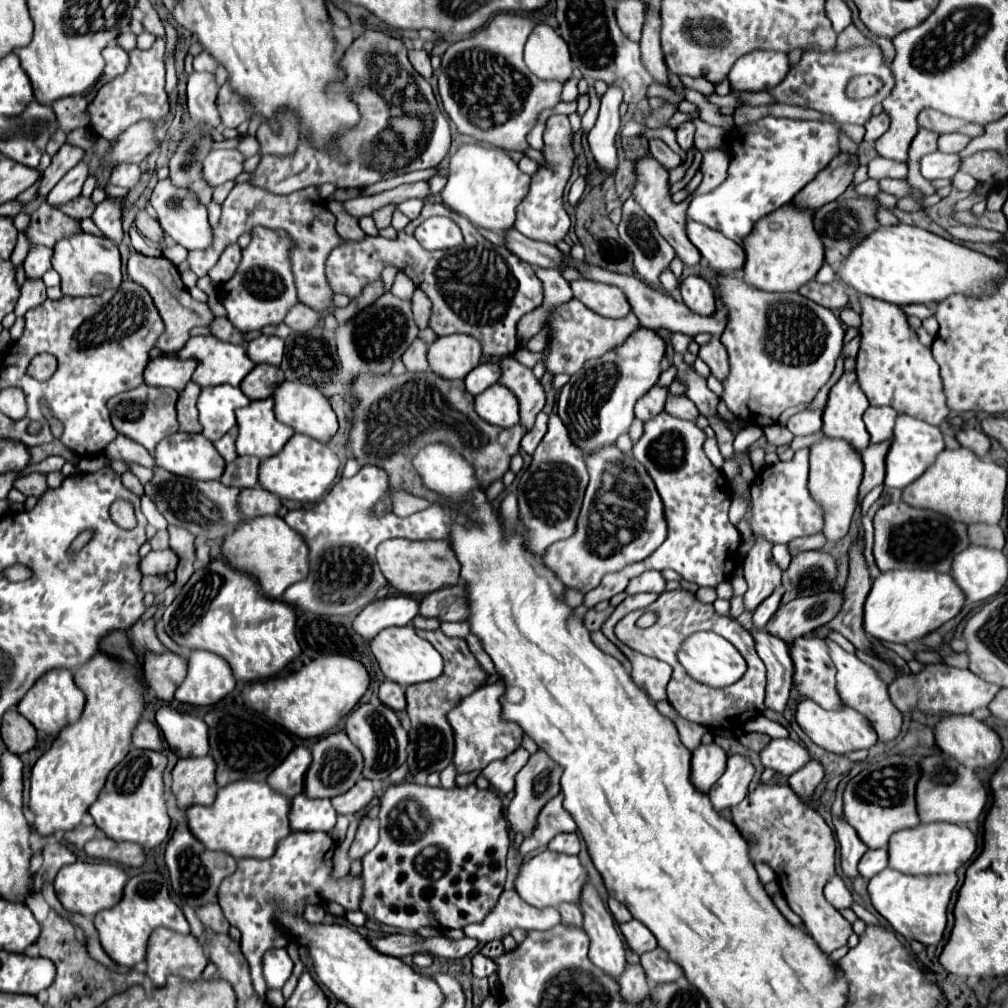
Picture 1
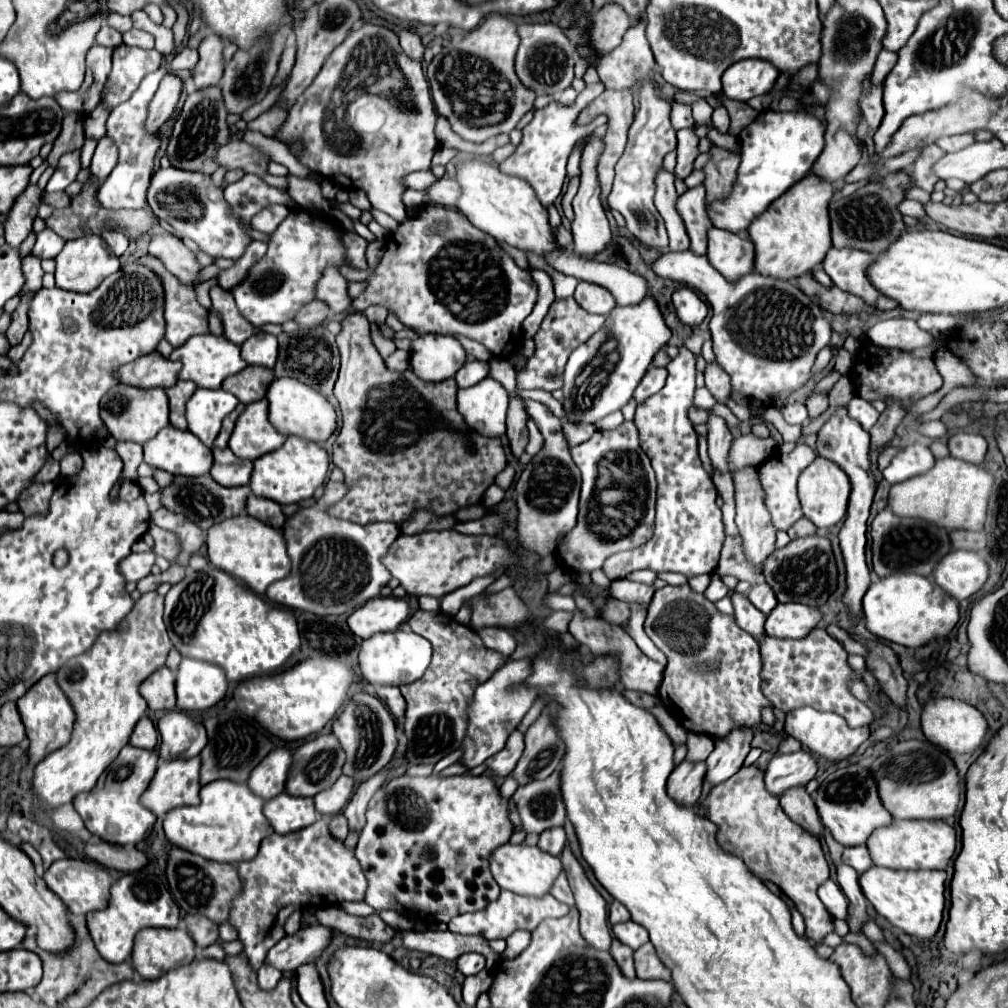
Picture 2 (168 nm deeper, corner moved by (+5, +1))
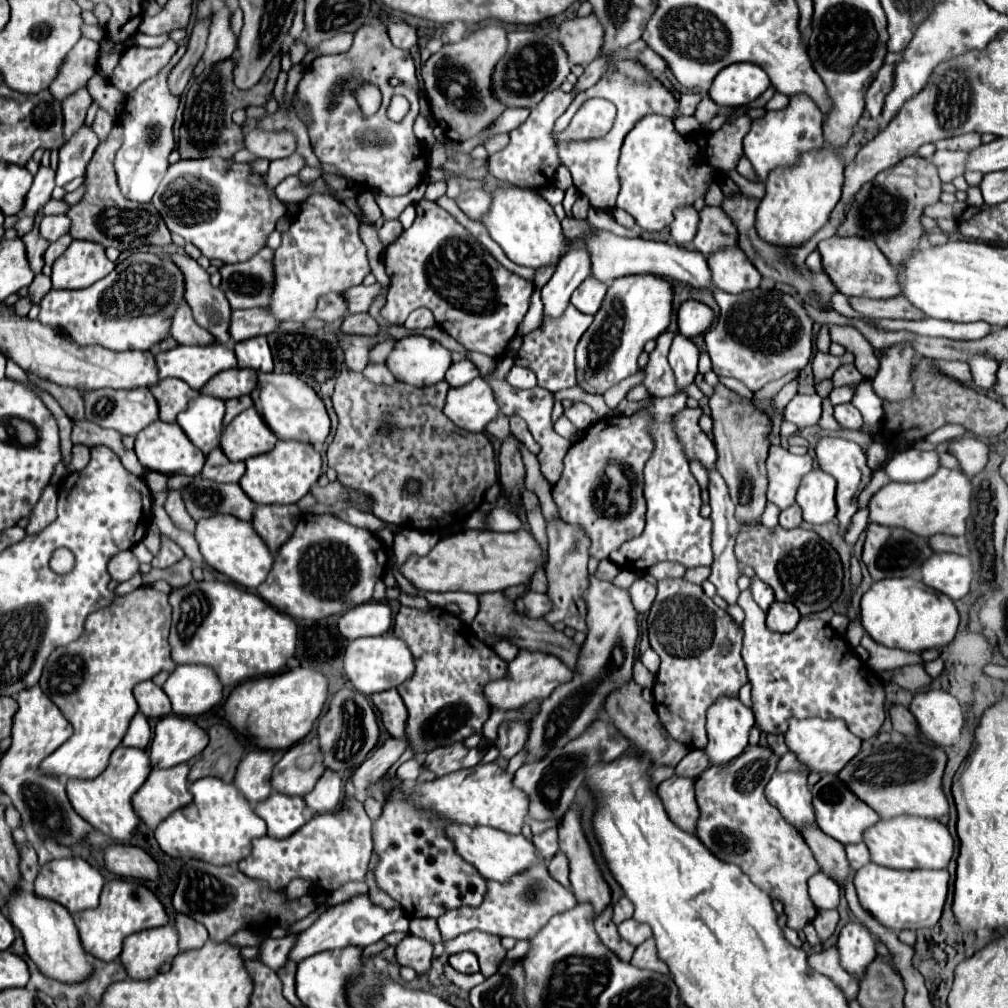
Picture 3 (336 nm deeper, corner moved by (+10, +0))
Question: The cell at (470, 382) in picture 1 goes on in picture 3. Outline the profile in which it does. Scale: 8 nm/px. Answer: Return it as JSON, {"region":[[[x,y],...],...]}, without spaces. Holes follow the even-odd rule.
{"region":[[[463,358],[463,360],[459,360],[459,362],[455,362],[455,364],[449,366],[449,372],[445,374],[445,380],[447,380],[453,388],[457,388],[457,386],[463,386],[463,384],[471,382],[471,380],[477,378],[477,376],[479,376],[477,366],[475,366],[473,362],[469,362],[467,358]]]}

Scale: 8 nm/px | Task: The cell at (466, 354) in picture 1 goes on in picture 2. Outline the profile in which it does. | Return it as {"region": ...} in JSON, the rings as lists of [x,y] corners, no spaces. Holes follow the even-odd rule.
{"region":[[[422,335],[412,341],[410,369],[424,381],[454,377],[466,363],[466,351],[452,335]]]}

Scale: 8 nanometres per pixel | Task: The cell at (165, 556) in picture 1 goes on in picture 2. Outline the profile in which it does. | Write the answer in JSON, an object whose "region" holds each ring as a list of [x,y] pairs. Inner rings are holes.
{"region":[[[152,551],[146,553],[132,553],[120,563],[120,573],[126,577],[126,581],[140,581],[146,575],[150,575],[152,565],[156,563],[156,555]]]}

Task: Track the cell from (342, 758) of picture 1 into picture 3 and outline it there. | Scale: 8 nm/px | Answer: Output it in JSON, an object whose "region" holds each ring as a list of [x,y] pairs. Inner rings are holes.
{"region":[[[313,742],[295,744],[273,768],[273,790],[287,796],[305,796],[325,772],[323,754]]]}

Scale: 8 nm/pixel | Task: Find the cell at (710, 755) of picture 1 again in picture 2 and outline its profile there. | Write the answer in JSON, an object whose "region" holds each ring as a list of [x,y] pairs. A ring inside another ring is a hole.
{"region":[[[682,761],[668,779],[668,791],[672,799],[676,799],[682,805],[696,805],[702,793],[704,775],[706,775],[706,763]]]}

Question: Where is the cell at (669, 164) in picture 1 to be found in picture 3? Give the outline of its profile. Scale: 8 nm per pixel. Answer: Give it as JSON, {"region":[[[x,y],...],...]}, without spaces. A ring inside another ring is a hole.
{"region":[[[679,208],[675,212],[675,220],[669,224],[671,228],[671,238],[677,244],[691,244],[697,228],[699,228],[699,214],[695,208]]]}

